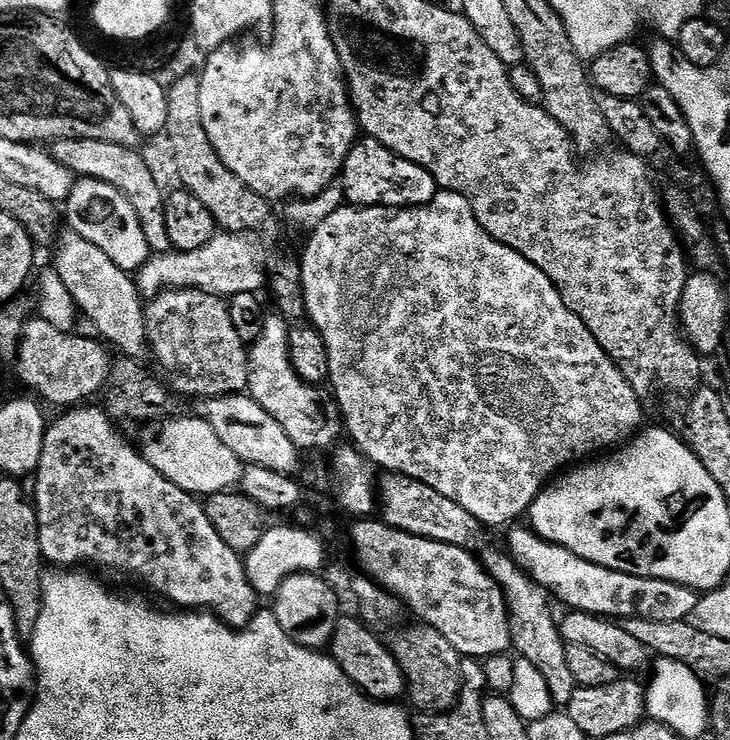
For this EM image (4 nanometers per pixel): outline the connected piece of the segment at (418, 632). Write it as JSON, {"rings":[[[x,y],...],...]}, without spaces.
{"rings":[[[412,622],[409,628],[403,628],[391,633],[393,636],[392,640],[390,639],[390,647],[404,675],[407,699],[412,699],[413,706],[417,708],[415,711],[420,714],[450,711],[456,705],[456,701],[460,699],[462,687],[462,657],[460,653],[456,652],[454,646],[450,646],[450,642],[446,642],[446,638],[442,638],[442,634],[438,634],[438,630],[434,630],[429,624]]]}

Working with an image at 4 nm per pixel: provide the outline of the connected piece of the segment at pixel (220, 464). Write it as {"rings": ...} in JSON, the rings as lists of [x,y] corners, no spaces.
{"rings":[[[195,414],[167,420],[149,423],[145,427],[148,429],[140,436],[140,444],[138,443],[144,460],[150,462],[154,470],[174,482],[174,486],[197,498],[207,498],[216,492],[227,492],[239,485],[245,465],[238,458],[238,454],[234,454],[234,450],[230,450],[230,446],[226,446],[226,442],[222,442],[222,438],[214,434],[214,430],[210,430],[205,420]]]}

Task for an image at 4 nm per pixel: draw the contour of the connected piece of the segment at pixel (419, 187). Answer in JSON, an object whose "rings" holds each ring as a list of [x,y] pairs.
{"rings":[[[371,138],[361,139],[350,150],[350,154],[344,159],[342,169],[342,183],[344,186],[344,199],[349,205],[357,208],[423,208],[428,204],[438,191],[436,179],[422,166],[394,154],[382,142]]]}

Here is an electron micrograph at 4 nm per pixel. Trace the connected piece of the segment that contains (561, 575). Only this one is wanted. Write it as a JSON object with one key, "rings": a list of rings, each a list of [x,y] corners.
{"rings":[[[513,527],[508,536],[507,551],[524,575],[540,585],[549,597],[561,600],[568,610],[589,612],[605,618],[619,618],[621,621],[630,617],[646,618],[650,622],[678,622],[687,620],[694,610],[698,593],[695,588],[687,588],[674,582],[658,578],[642,578],[634,574],[622,574],[609,568],[603,568],[578,558],[570,550],[543,540],[532,531],[531,527]]]}

